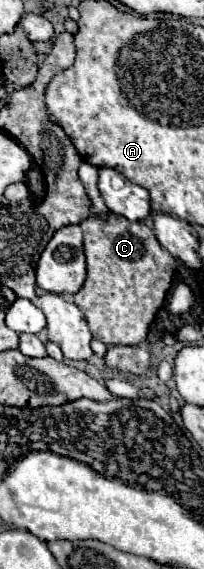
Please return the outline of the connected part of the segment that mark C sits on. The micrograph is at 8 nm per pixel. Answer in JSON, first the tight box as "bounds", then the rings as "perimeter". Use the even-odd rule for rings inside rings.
{"bounds":[74,214,176,346],"perimeter":[[[110,214],[106,220],[98,220],[98,216],[90,216],[80,222],[86,240],[86,264],[88,276],[80,292],[74,294],[74,304],[84,312],[90,332],[96,340],[102,340],[106,346],[116,344],[142,344],[148,334],[148,326],[154,320],[154,314],[162,306],[166,292],[170,290],[176,260],[166,252],[154,232],[144,222],[130,222],[124,216]]]}

